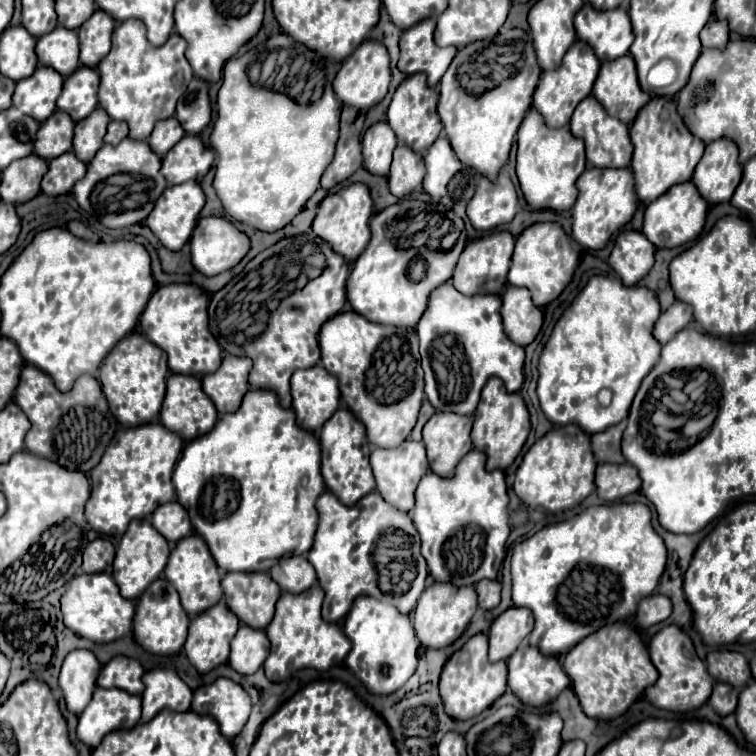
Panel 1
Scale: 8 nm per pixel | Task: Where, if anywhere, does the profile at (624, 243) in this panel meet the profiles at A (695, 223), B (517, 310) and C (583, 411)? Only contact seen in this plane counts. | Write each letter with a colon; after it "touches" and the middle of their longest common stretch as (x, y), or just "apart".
A: touches (648, 239)
B: apart
C: touches (622, 282)

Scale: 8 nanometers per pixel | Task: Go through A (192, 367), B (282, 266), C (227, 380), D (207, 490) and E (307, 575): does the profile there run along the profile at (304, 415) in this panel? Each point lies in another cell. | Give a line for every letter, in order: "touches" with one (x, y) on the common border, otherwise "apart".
A: apart
B: touches (290, 379)
C: apart
D: touches (301, 425)
E: apart

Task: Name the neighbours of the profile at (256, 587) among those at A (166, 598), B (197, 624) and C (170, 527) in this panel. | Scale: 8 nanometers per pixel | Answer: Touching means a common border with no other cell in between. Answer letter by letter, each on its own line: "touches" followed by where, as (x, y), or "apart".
A: apart
B: touches (232, 611)
C: apart

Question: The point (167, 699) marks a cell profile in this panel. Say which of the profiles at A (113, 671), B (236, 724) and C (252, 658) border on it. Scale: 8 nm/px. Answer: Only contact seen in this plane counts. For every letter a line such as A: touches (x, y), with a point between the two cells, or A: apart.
A: touches (143, 683)
B: touches (191, 700)
C: apart

